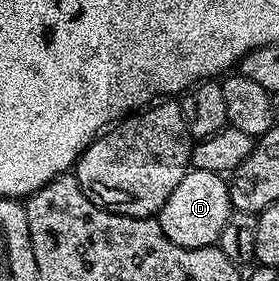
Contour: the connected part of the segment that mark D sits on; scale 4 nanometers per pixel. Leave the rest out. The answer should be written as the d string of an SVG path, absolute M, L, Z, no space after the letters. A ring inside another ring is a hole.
M193 168L175 190L171 190L171 198L163 202L161 211L155 219L175 242L175 246L184 248L207 248L216 245L223 234L223 226L227 226L227 218L235 211L231 198L229 197L229 186L226 177L219 172L208 172Z

